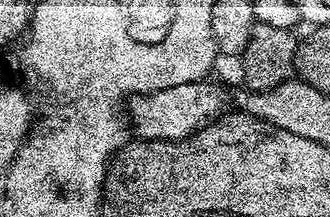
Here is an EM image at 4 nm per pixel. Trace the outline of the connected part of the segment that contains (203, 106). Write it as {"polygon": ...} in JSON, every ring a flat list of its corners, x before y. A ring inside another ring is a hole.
{"polygon":[[196,80,183,86,166,86,158,92,133,94,128,97,129,120,143,140,187,140,206,124,222,115,225,100,213,84]]}

